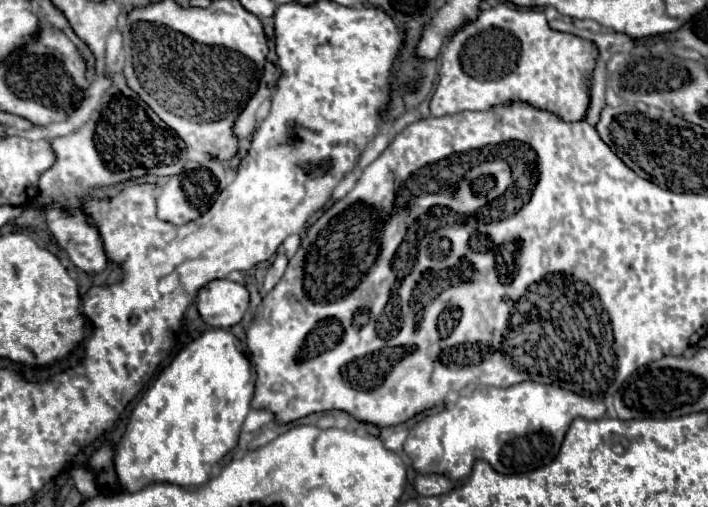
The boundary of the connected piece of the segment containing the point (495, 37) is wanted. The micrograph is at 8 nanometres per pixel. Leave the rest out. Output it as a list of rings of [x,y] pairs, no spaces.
[[[497,4],[495,8],[479,12],[473,22],[467,22],[449,36],[441,54],[439,84],[435,96],[431,98],[431,114],[447,116],[525,102],[533,108],[547,110],[565,122],[583,120],[589,106],[589,74],[595,66],[595,58],[597,48],[593,42],[567,32],[551,30],[541,10],[521,10],[509,8],[507,4]]]

